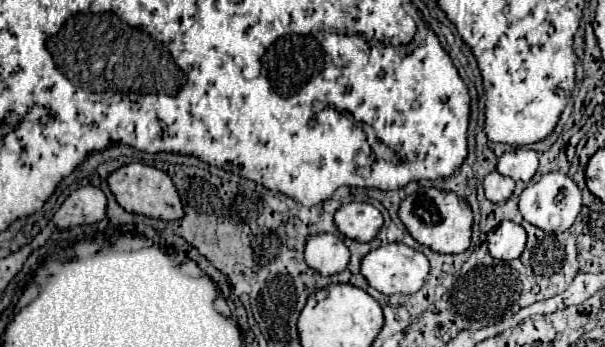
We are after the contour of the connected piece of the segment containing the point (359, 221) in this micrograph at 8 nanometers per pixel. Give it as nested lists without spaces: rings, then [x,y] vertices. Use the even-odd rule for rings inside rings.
[[[349,202],[335,212],[339,232],[357,242],[369,242],[383,226],[381,212],[369,202]]]

